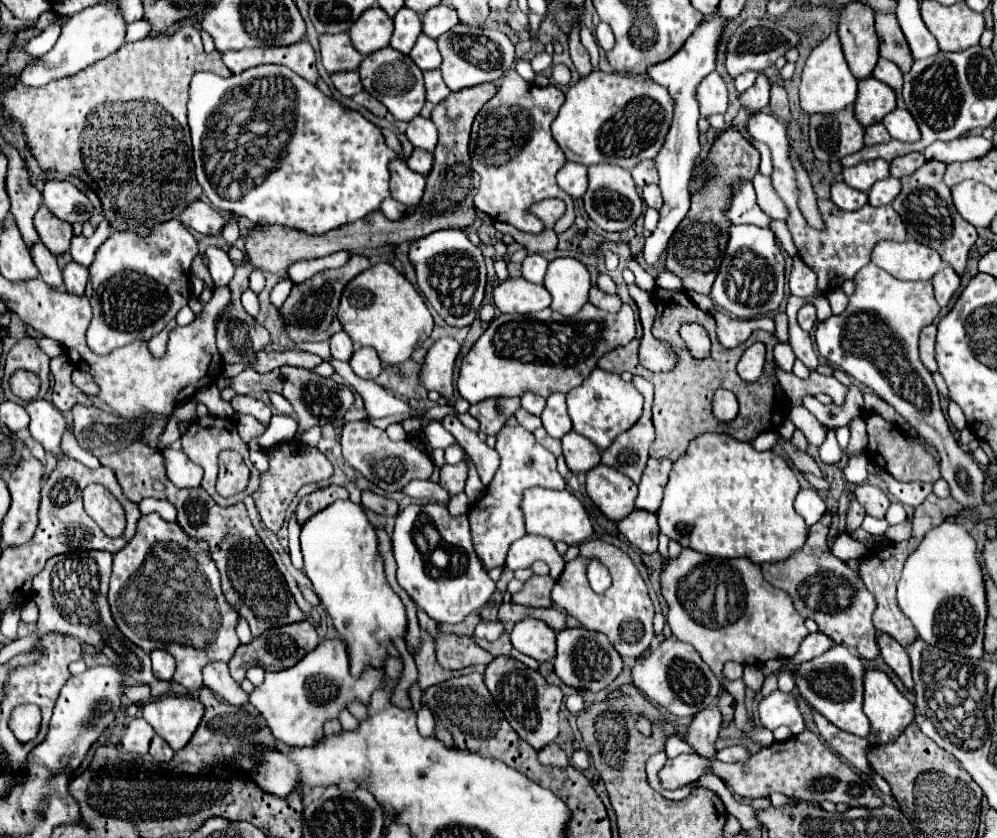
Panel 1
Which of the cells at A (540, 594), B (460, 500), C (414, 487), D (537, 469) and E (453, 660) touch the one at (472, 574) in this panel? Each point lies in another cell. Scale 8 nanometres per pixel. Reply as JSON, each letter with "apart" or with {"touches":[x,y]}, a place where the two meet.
{"A":"apart","B":{"touches":[451,513]},"C":{"touches":[434,500]},"D":{"touches":[473,544]},"E":{"touches":[428,615]}}

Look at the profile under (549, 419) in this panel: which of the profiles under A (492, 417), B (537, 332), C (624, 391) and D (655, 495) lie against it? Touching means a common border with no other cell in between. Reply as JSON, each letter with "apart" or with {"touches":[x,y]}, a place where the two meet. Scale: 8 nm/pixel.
{"A":"apart","B":{"touches":[556,392]},"C":{"touches":[567,412]},"D":"apart"}

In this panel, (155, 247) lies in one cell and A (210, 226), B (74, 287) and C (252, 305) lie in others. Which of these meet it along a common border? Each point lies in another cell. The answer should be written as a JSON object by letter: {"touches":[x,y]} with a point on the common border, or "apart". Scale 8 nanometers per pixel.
{"A":{"touches":[183,225]},"B":{"touches":[87,280]},"C":"apart"}

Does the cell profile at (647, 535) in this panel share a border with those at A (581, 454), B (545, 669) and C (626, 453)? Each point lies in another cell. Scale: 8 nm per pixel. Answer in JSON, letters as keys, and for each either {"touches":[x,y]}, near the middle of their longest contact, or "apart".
{"A":"apart","B":"apart","C":"apart"}

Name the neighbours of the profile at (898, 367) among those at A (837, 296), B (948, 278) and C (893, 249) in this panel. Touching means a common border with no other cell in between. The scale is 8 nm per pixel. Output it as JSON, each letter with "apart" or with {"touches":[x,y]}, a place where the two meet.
{"A":{"touches":[844,310]},"B":{"touches":[934,296]},"C":{"touches":[897,277]}}

